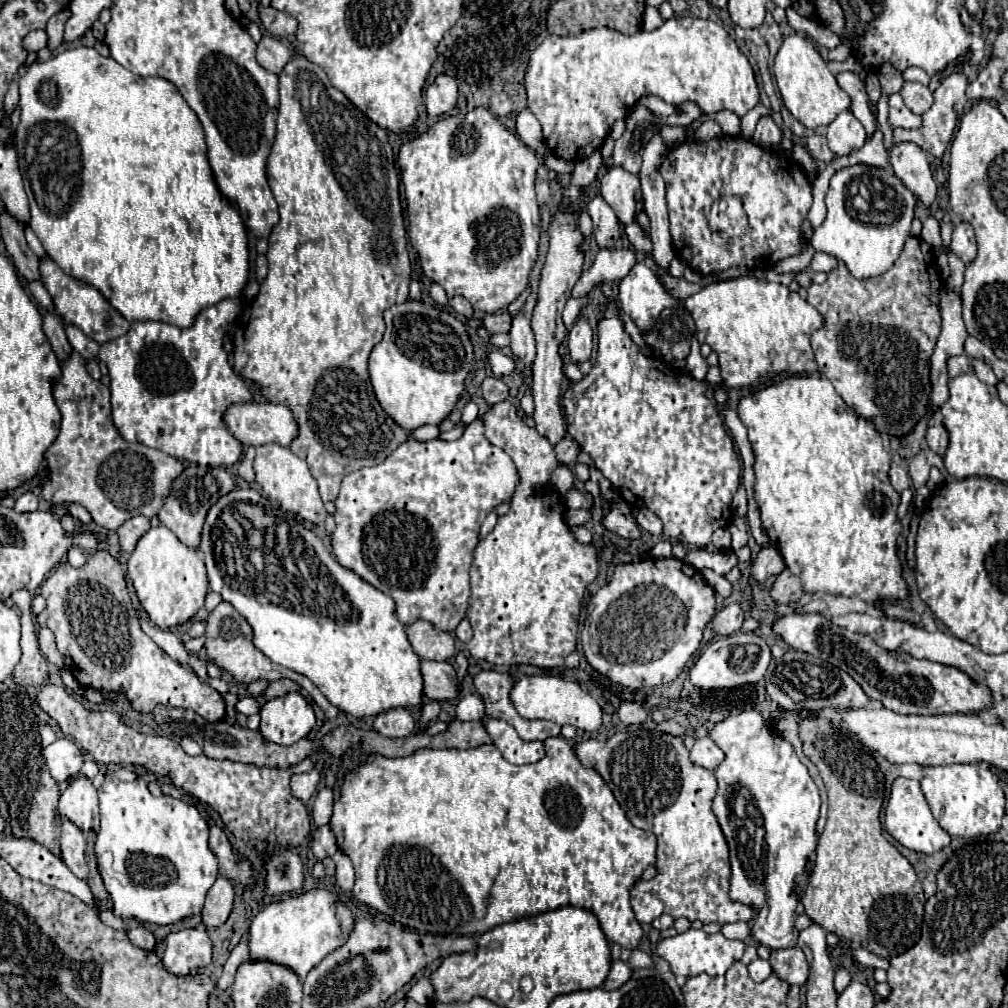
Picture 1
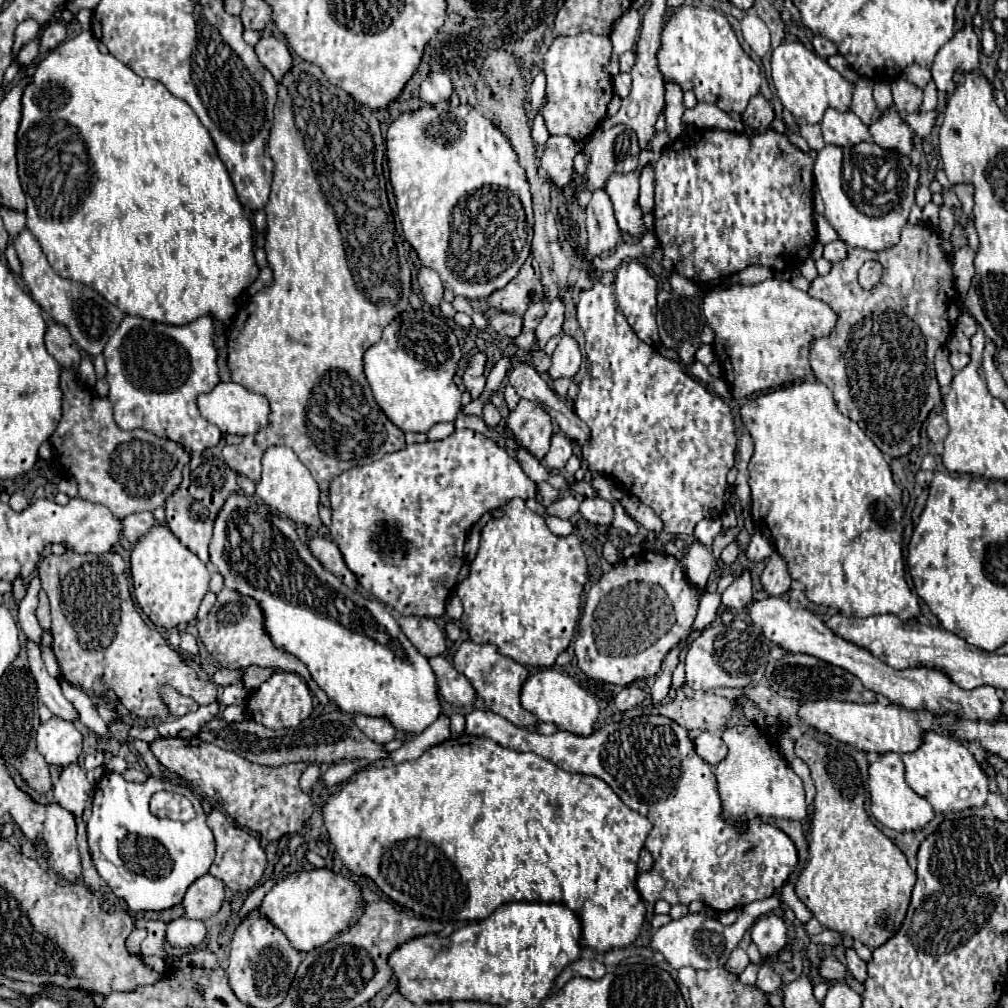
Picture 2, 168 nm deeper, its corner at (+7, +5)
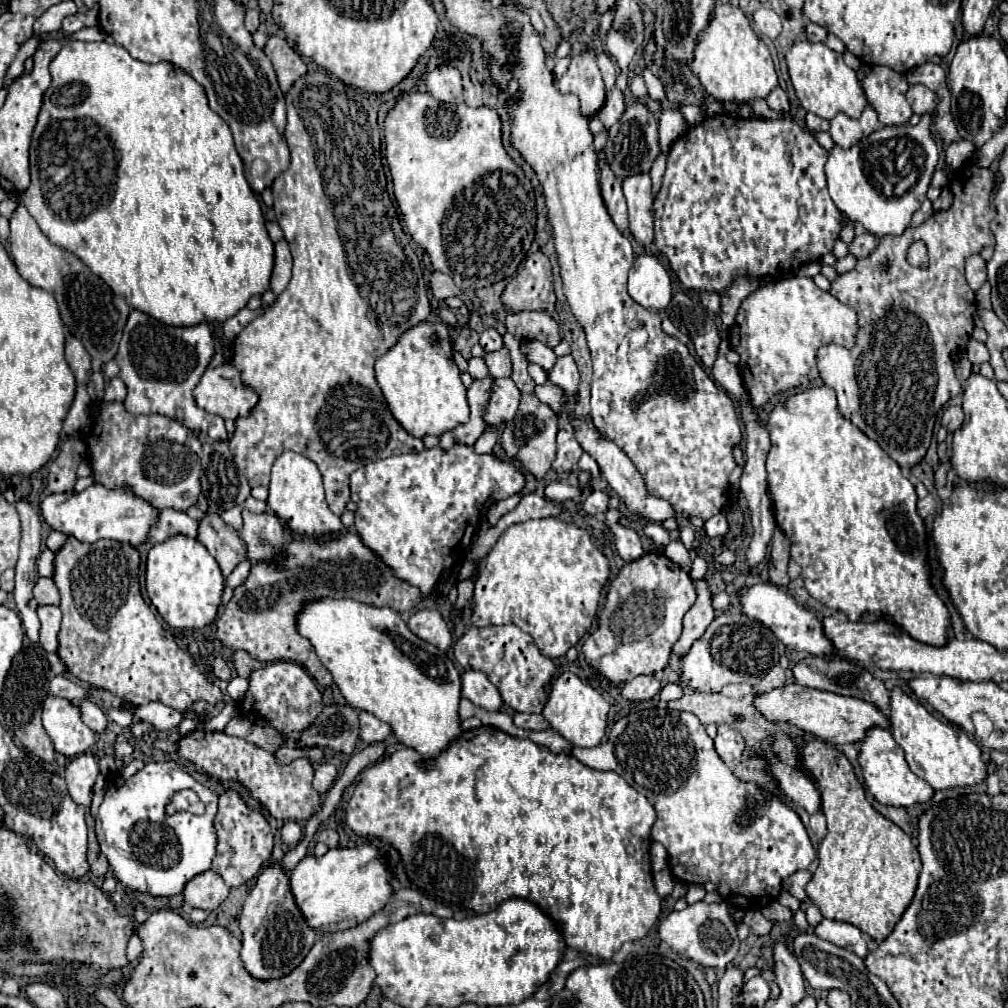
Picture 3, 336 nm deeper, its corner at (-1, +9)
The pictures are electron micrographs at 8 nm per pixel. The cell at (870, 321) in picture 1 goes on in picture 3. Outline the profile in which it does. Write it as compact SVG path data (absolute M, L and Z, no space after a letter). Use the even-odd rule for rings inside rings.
M967 163L965 167L961 167L961 169L953 175L949 187L951 187L951 193L953 193L953 203L951 203L951 207L949 207L947 211L937 211L937 213L933 213L923 225L919 225L919 227L915 227L915 229L909 227L909 229L905 229L903 235L897 235L897 237L883 237L881 243L879 243L879 247L877 247L869 257L859 259L859 261L857 261L857 267L855 267L853 271L839 275L839 279L835 279L835 281L831 283L831 291L829 291L829 293L831 293L833 297L837 297L841 303L849 305L849 307L857 313L857 317L859 317L859 335L857 335L857 343L855 343L853 349L845 349L845 347L839 347L839 345L825 345L825 347L821 347L821 349L817 351L819 375L821 375L823 383L825 383L827 387L831 387L831 389L837 393L839 413L841 413L845 419L849 419L857 429L861 429L869 439L877 441L879 447L881 447L903 471L909 471L913 465L917 465L917 463L925 457L925 453L927 453L927 449L929 449L929 443L931 443L931 437L933 437L933 427L935 427L937 411L939 411L953 395L957 395L957 393L963 391L961 381L959 381L957 375L955 375L953 357L955 357L959 351L963 351L965 345L967 345L967 341L971 339L971 333L973 333L973 327L975 327L973 315L975 315L975 311L977 311L975 293L973 293L973 289L967 285L965 273L963 273L963 269L965 269L965 259L967 259L971 253L981 253L981 249L995 245L995 237L993 237L993 233L991 233L991 229L989 229L989 223L991 223L991 219L995 217L995 207L991 205L993 187L995 187L995 173L993 173L991 169L977 167L975 163ZM915 239L919 239L919 241L923 241L923 243L927 245L927 253L929 253L927 269L919 269L919 267L913 267L913 265L907 263L907 249L909 249L909 245L911 245Z

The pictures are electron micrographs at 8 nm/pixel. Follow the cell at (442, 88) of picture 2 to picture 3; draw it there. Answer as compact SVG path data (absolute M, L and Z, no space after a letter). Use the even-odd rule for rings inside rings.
M443 65L431 71L425 79L427 91L447 103L461 103L463 101L463 87L461 87L461 73L455 67Z

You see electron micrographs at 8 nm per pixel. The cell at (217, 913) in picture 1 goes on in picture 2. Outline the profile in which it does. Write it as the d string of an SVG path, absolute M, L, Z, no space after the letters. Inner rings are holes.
M203 875L199 877L185 893L183 899L183 907L185 907L185 915L189 919L199 919L205 921L209 917L213 917L223 903L225 897L225 885L223 881L219 881L213 875Z

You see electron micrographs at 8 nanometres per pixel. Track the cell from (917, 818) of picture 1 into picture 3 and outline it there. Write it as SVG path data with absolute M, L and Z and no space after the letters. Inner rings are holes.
M871 727L867 729L867 737L863 737L861 747L859 747L859 765L863 771L865 785L869 793L883 805L893 805L893 807L911 807L913 803L923 803L933 797L931 785L917 777L907 761L901 745L893 739L889 729L883 727Z

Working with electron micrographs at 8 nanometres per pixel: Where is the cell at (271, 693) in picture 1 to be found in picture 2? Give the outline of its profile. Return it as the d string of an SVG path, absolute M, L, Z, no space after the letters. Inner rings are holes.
M249 667L243 675L243 685L249 693L253 693L255 689L259 689L259 685L263 681L267 681L267 677L271 677L275 671L273 669L263 669L263 667Z

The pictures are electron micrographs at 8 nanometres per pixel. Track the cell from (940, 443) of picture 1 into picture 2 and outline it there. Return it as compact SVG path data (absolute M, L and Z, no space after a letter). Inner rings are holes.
M935 415L935 417L931 417L931 419L927 421L927 437L929 437L933 443L943 441L943 439L947 437L947 433L949 433L949 425L947 425L947 421L945 421L943 415Z

